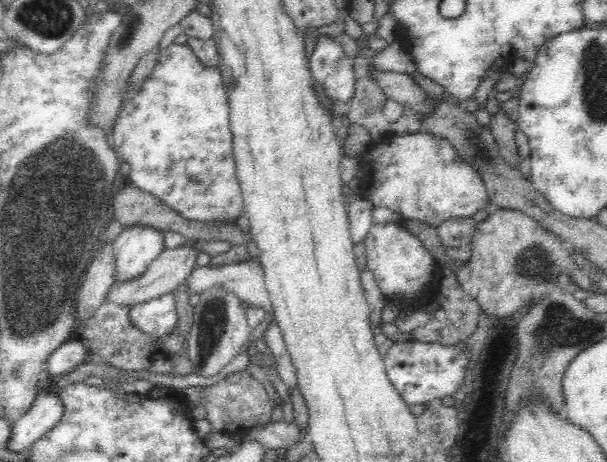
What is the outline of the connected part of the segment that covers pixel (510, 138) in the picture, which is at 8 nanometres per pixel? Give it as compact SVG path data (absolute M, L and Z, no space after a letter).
M499 108L489 120L490 131L495 137L503 159L509 164L519 167L520 158L515 145L516 123Z

